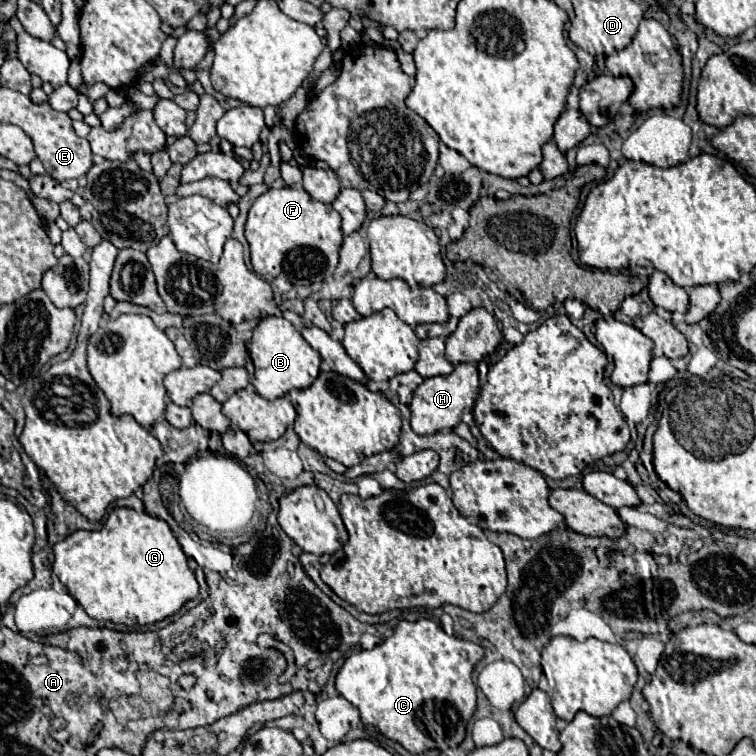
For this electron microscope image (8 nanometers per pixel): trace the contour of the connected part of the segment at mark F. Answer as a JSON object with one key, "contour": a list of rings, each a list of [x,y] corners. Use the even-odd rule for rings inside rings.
{"contour":[[[302,187],[268,189],[262,193],[250,207],[244,235],[250,243],[254,271],[262,277],[284,277],[294,285],[312,285],[332,277],[344,237],[340,215],[330,205],[312,199]]]}

